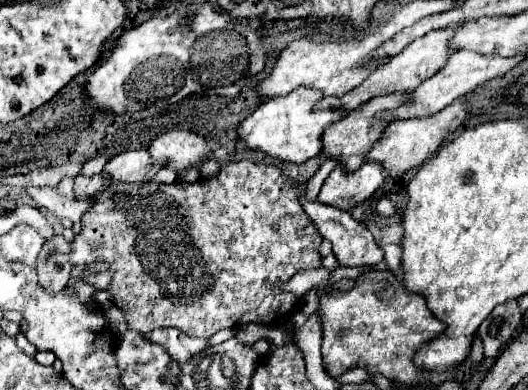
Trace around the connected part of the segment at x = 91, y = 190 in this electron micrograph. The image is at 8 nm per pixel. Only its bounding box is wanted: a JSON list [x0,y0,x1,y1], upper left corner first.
[73,175,109,199]

